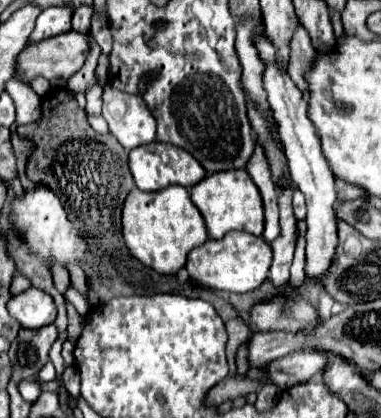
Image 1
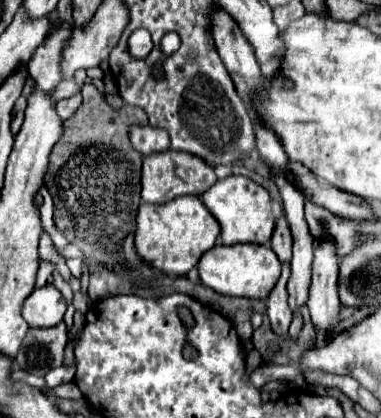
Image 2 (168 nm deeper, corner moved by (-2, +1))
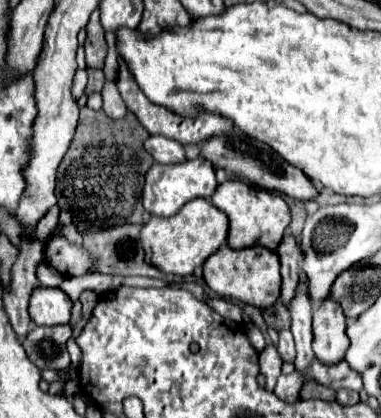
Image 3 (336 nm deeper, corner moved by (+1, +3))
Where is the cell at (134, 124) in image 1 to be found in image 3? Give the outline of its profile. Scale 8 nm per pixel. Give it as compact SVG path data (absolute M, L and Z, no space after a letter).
M150 135L148 141L144 143L146 151L156 159L156 163L164 163L164 165L176 165L186 161L186 153L184 147L178 141L172 141L168 137L160 137L160 135Z

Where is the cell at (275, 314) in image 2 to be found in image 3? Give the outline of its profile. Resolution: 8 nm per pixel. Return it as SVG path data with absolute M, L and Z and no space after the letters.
M280 331L280 343L278 343L278 353L282 361L294 361L296 349L294 349L294 339L290 331Z

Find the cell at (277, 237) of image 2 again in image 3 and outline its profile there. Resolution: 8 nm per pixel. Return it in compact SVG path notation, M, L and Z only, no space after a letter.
M284 235L282 243L278 245L280 257L280 273L282 273L282 301L288 305L292 301L292 293L296 293L300 281L300 247L292 235Z

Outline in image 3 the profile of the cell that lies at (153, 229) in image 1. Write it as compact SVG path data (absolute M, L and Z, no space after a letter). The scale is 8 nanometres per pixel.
M188 201L188 205L184 205L184 209L176 213L176 217L152 217L140 233L140 241L146 251L146 261L164 273L182 277L192 275L196 267L200 267L212 253L220 249L220 245L226 243L226 237L228 217L210 201Z

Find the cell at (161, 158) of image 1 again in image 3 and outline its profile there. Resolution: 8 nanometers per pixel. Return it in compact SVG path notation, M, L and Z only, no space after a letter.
M196 157L178 165L160 165L154 163L146 175L146 185L142 191L142 201L144 201L144 209L150 215L156 217L172 217L176 215L184 203L202 197L202 199L210 199L212 193L216 191L218 181L214 175L214 167L208 165L206 159Z

